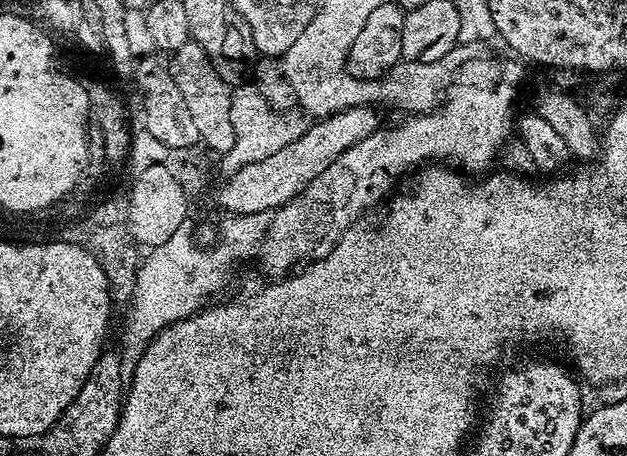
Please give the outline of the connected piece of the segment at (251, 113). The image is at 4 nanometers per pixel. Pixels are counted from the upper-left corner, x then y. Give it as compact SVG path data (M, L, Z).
M240 84L231 91L229 112L235 138L232 148L220 158L224 174L228 176L234 174L244 164L252 164L264 160L267 156L275 155L285 145L298 140L308 125L307 117L301 109L279 111L272 109L252 84Z

